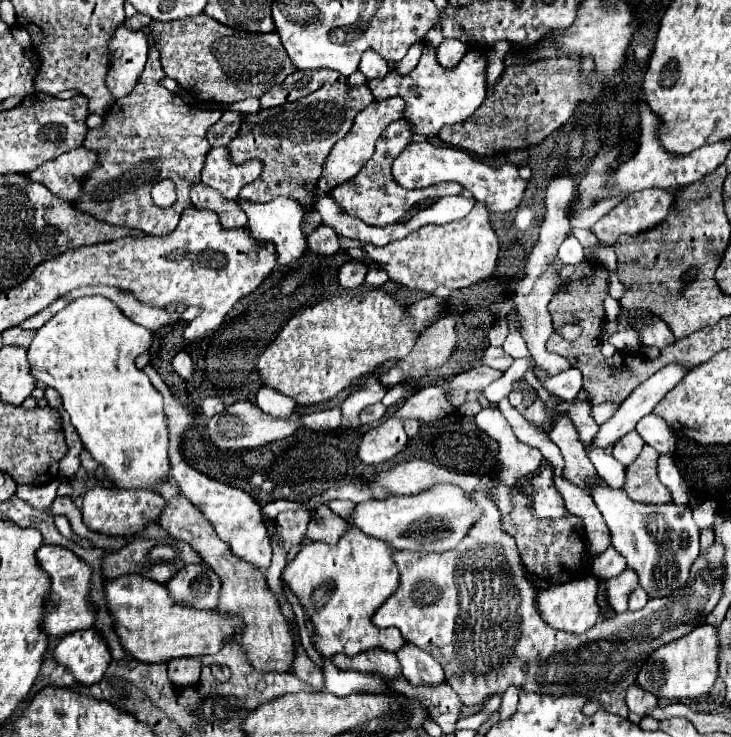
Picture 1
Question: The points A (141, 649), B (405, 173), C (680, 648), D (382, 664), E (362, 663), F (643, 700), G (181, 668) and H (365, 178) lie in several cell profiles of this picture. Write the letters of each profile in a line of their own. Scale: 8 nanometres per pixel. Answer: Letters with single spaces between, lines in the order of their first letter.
A
B
C
D E
F
G
H

